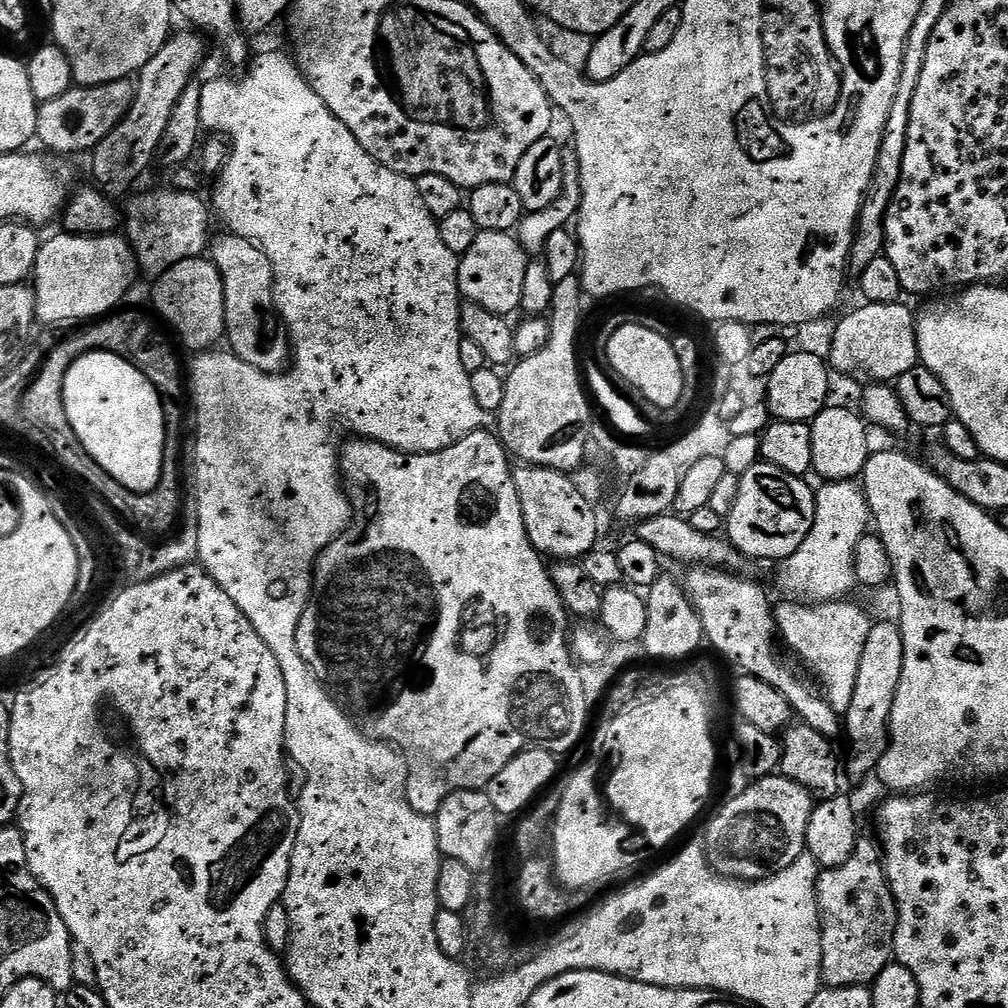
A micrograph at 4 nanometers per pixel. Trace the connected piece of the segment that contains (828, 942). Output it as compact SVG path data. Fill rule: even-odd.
M857 839L854 854L842 866L825 868L816 883L816 901L820 907L820 933L822 934L822 980L827 987L845 988L863 984L871 986L882 974L886 965L893 963L896 923L900 921L896 913L896 900L884 873L882 848L875 839Z

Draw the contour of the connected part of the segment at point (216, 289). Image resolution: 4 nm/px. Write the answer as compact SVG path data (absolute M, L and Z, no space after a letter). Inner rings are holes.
M197 258L178 262L172 268L166 270L155 281L156 308L164 315L165 325L173 324L176 332L180 335L179 343L188 348L200 348L196 350L208 350L213 347L216 339L225 335L224 327L224 283L218 274L218 270L212 265L211 259Z

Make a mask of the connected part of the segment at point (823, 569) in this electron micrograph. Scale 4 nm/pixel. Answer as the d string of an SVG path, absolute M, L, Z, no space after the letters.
M834 480L824 482L815 489L816 513L814 514L814 526L810 534L794 550L794 554L783 561L782 574L785 578L784 588L796 598L803 598L808 602L843 601L852 587L857 587L856 578L856 548L860 540L869 531L870 513L868 511L868 499L864 496L864 489L859 483L851 480Z

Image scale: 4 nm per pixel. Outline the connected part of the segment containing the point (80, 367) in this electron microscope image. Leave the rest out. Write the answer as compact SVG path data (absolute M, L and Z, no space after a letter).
M87 352L84 356L78 357L74 362L74 366L70 366L70 370L66 374L66 382L64 383L64 409L66 410L66 418L68 424L72 428L72 436L75 443L83 448L85 452L90 454L90 458L94 458L96 468L101 472L110 474L110 478L114 478L116 484L120 484L126 490L134 490L135 492L149 492L160 485L160 476L166 467L166 429L164 426L164 400L159 392L156 391L155 383L150 379L149 373L145 369L137 368L132 361L122 358L113 352Z

